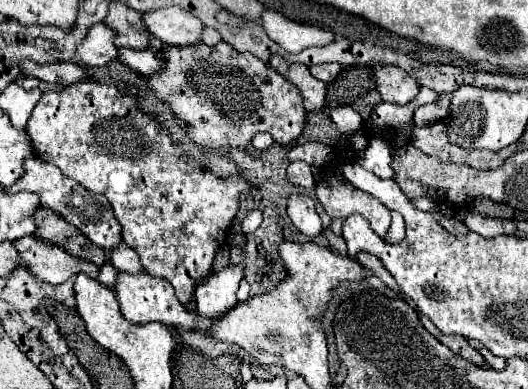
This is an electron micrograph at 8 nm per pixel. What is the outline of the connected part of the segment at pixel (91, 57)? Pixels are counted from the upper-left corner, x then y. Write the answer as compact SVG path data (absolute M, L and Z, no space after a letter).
M99 23L89 29L85 41L77 47L81 63L89 67L105 67L119 59L119 47L115 45L115 33L107 25Z

